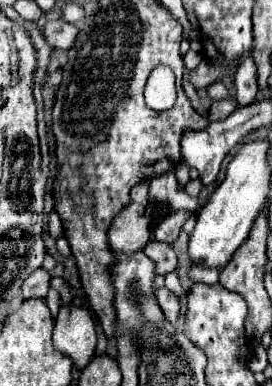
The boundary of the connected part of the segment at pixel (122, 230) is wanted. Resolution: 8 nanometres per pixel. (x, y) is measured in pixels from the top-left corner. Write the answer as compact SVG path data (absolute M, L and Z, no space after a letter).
M141 180L131 190L129 208L125 208L121 214L113 218L111 228L107 232L109 246L113 250L131 254L137 248L143 248L151 240L153 220L149 220L151 208L147 204L147 188L149 180Z

